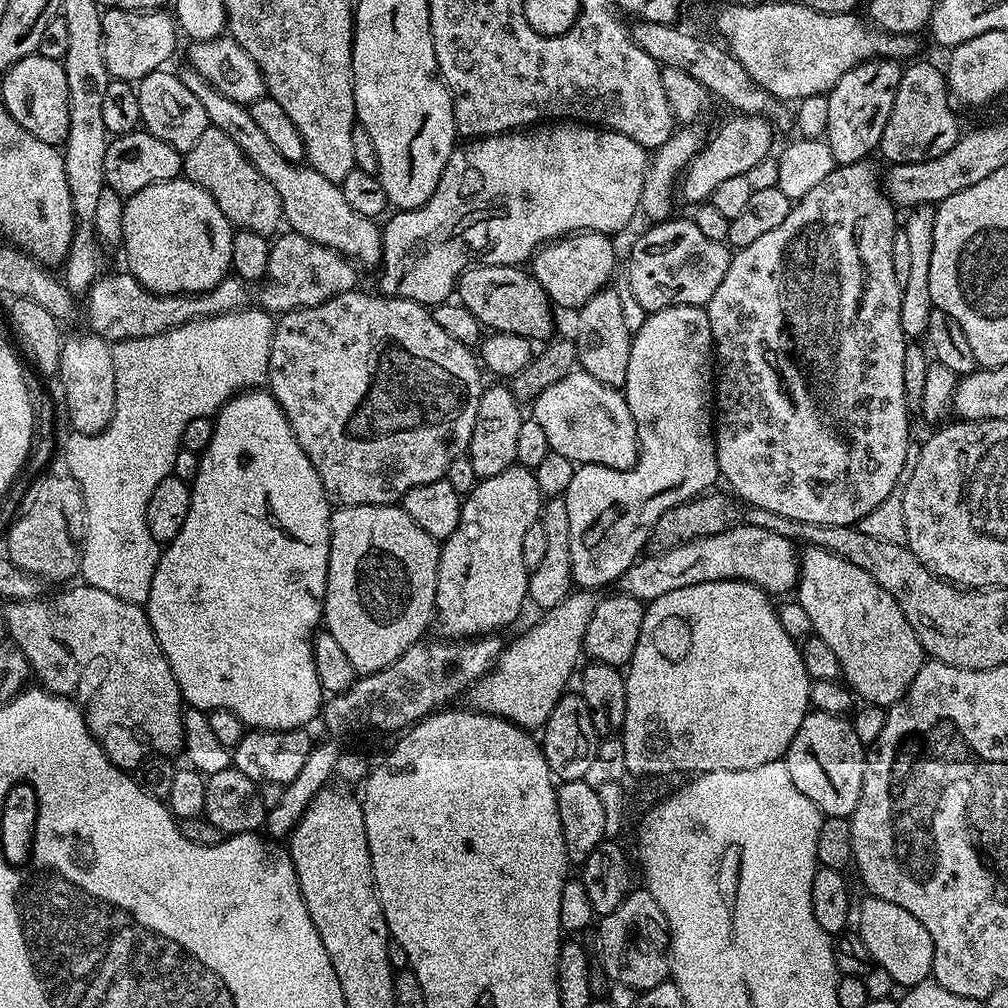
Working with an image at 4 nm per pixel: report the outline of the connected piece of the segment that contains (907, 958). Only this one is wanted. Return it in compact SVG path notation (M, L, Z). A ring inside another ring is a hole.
M873 895L867 899L858 904L858 931L862 942L866 942L870 950L875 967L886 970L896 986L921 984L929 979L934 962L934 942L930 934L926 934L926 926L922 926L922 922L918 922L910 910L902 910L902 906L894 906L894 902L886 902Z

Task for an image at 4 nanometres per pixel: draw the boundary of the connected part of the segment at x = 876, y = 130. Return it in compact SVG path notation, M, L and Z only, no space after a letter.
M867 60L842 74L831 92L827 93L829 121L824 140L835 163L861 163L869 157L870 151L874 152L879 147L886 120L893 109L894 94L899 90L901 71L901 65L894 60Z

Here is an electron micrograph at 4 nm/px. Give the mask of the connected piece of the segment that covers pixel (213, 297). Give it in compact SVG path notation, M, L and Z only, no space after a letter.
M131 274L123 275L101 275L86 293L86 299L88 299L88 324L92 327L89 329L95 335L103 336L109 342L153 336L159 332L165 332L171 328L182 326L188 320L201 320L204 316L217 316L223 312L237 312L249 303L249 285L235 274L225 275L224 279L218 282L217 285L214 285L212 289L185 295L160 295L158 293L152 293L150 290L144 288Z

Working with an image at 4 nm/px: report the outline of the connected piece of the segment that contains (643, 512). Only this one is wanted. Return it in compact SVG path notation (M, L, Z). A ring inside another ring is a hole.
M683 304L666 310L658 310L645 315L642 326L632 336L630 346L629 366L626 369L625 383L622 387L626 402L630 406L630 414L636 423L636 438L640 442L640 451L636 457L636 464L631 470L619 472L601 464L581 464L577 467L576 476L570 478L570 486L564 491L566 510L570 513L570 562L572 563L572 583L580 590L601 590L607 584L615 585L620 576L631 564L641 559L648 544L652 527L658 522L666 510L694 500L697 496L707 493L712 484L720 476L720 467L716 461L716 441L714 439L714 349L712 346L712 331L708 321L708 313L703 307L695 304Z

